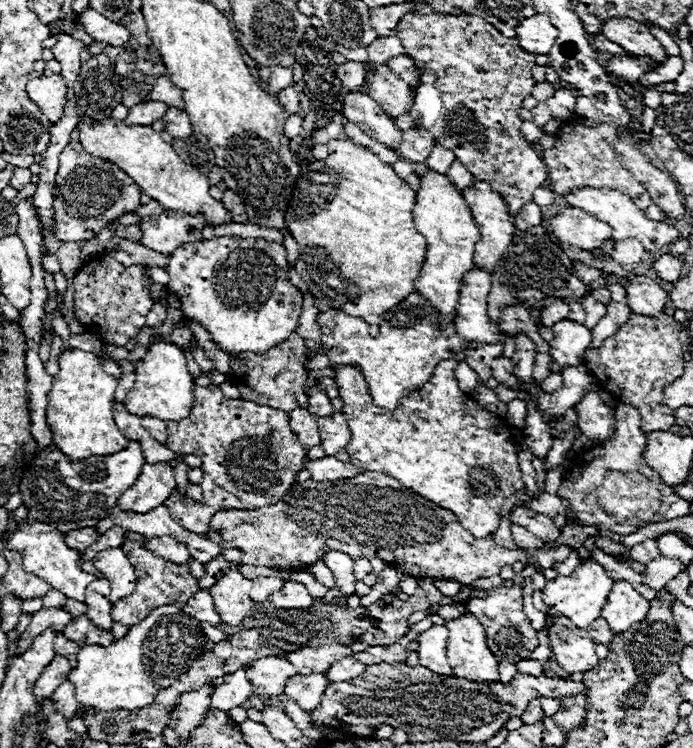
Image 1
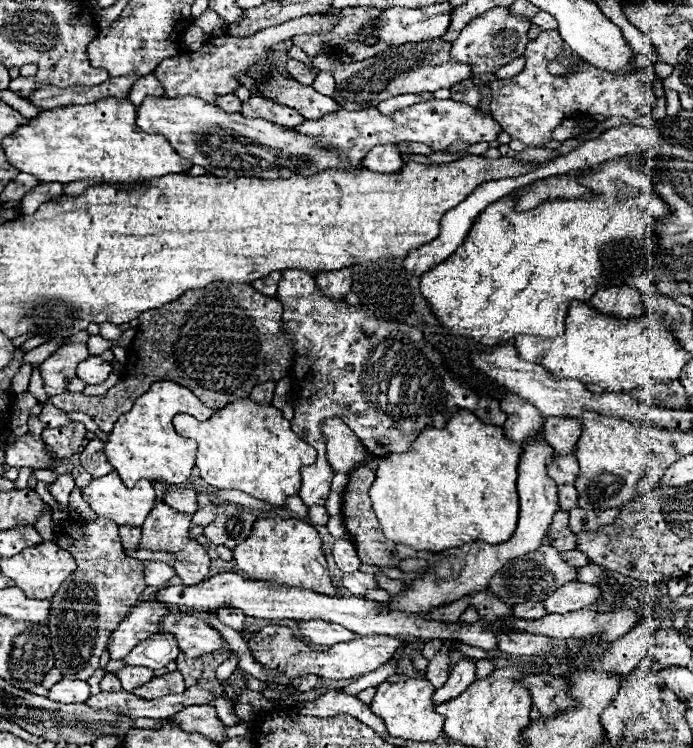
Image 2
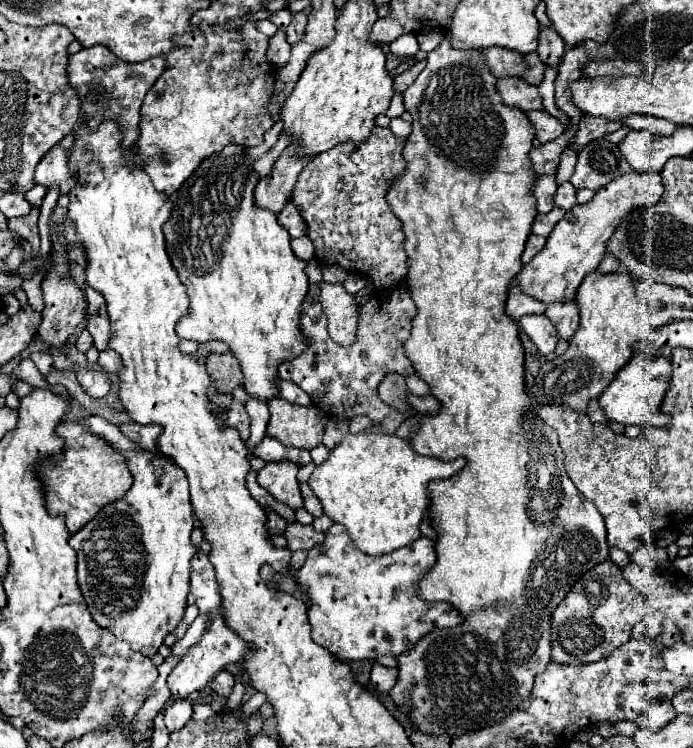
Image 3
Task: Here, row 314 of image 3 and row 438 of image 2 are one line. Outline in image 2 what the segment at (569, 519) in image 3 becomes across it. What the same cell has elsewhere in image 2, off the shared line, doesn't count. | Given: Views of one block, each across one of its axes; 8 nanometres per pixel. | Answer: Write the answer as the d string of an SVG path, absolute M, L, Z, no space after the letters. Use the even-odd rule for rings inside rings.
M466 410L454 414L442 430L422 430L406 452L388 454L380 462L376 480L370 486L370 498L384 536L396 544L410 546L412 550L432 552L458 548L474 540L490 544L504 542L512 536L518 522L516 468L520 454L522 448L510 442L500 426L488 426Z

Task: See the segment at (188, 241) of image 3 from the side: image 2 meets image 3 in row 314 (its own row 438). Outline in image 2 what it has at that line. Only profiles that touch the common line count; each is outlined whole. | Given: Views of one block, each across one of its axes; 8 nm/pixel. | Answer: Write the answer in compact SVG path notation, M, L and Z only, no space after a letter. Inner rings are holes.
M248 398L214 412L208 422L178 414L174 416L174 428L180 436L196 440L196 468L206 484L220 490L240 490L272 506L284 506L288 496L298 494L300 470L316 460L316 450L290 430L290 422L280 410L252 404Z

